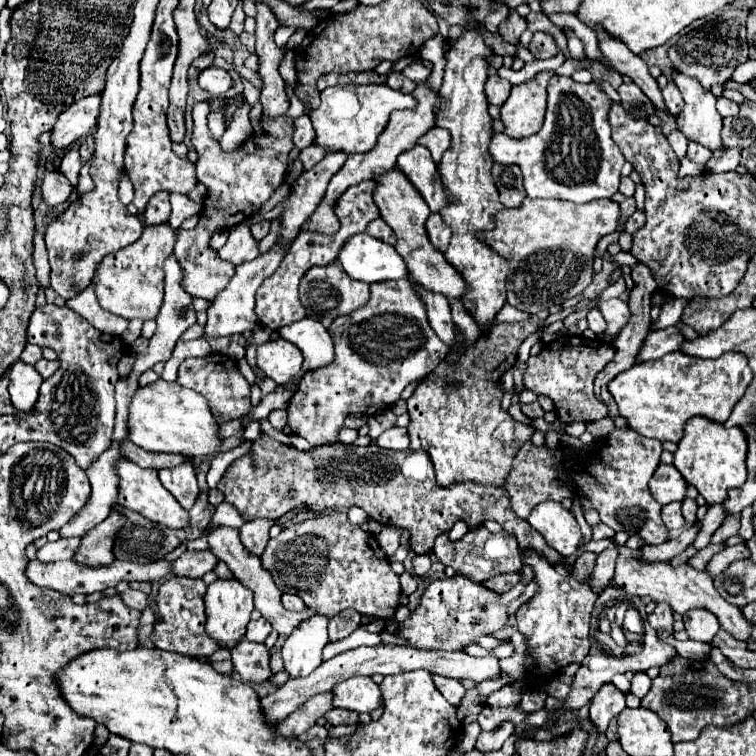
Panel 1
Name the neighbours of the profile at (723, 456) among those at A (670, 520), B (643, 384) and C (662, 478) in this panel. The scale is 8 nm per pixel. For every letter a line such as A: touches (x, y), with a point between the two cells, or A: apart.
A: apart
B: touches (697, 416)
C: touches (680, 474)

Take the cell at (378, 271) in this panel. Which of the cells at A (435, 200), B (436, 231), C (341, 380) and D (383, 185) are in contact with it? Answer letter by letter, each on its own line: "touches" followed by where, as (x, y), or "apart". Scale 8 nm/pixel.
A: apart
B: apart
C: touches (388, 279)
D: touches (402, 259)

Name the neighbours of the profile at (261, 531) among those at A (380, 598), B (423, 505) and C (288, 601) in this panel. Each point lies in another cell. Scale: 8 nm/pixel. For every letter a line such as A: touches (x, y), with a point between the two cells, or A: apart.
A: touches (265, 548)
B: touches (260, 518)
C: apart

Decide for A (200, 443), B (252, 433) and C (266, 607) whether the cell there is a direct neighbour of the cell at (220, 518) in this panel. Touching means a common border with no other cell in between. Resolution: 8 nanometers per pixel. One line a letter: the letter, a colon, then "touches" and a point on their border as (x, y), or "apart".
A: apart
B: apart
C: touches (222, 526)

